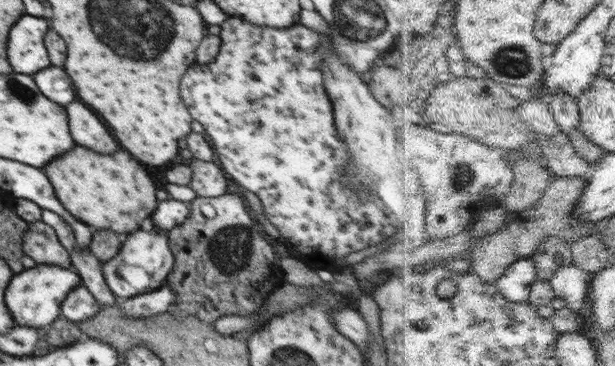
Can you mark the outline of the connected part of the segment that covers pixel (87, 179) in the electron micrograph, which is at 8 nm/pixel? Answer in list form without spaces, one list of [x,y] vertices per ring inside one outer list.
[[[74,146],[72,152],[52,160],[44,172],[64,208],[80,222],[100,230],[125,235],[136,232],[157,207],[154,182],[126,150],[118,150],[114,158],[114,154],[104,156],[82,146]]]

